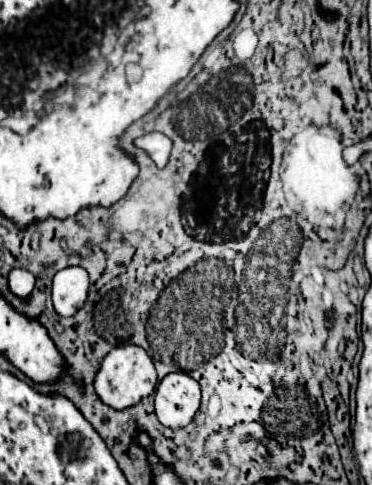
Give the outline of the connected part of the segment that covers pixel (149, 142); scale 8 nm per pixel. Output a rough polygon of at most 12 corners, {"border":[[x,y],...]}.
{"border":[[163,133],[135,141],[159,169],[169,163],[173,141]]}

